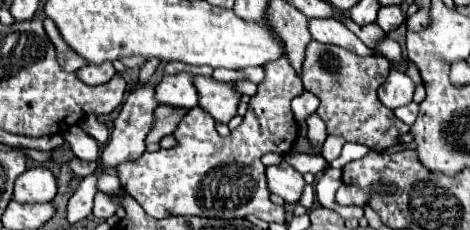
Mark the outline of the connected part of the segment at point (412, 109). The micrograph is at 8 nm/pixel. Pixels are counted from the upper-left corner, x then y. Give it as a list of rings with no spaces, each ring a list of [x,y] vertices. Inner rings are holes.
[[[411,102],[411,104],[407,104],[407,106],[401,106],[401,108],[395,108],[393,112],[395,112],[395,116],[397,116],[399,120],[403,120],[405,124],[413,124],[413,122],[415,122],[415,118],[417,118],[417,112],[419,112],[419,106],[417,106],[415,102]]]

